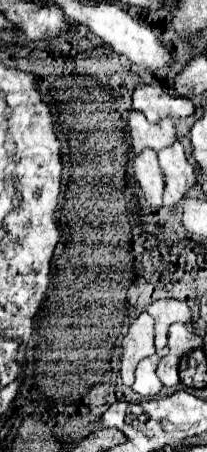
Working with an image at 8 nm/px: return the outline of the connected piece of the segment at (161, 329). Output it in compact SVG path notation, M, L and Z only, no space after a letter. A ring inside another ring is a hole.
M157 300L153 302L147 312L155 318L155 348L161 350L167 346L167 330L175 322L189 322L191 310L185 302L179 300Z

